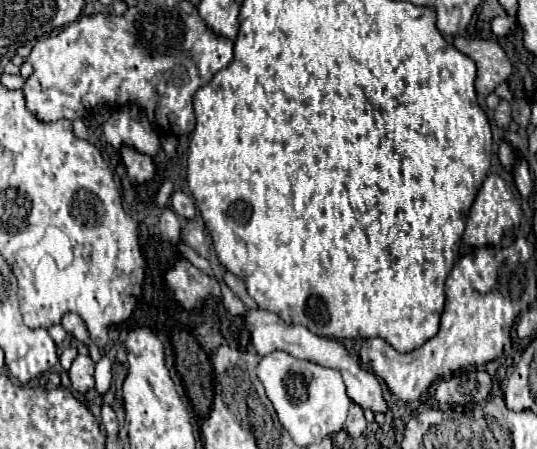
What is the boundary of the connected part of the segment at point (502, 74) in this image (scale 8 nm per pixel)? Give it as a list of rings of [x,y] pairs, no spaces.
[[[457,36],[453,46],[477,64],[475,90],[479,96],[489,96],[511,74],[511,62],[497,40],[473,40]]]

